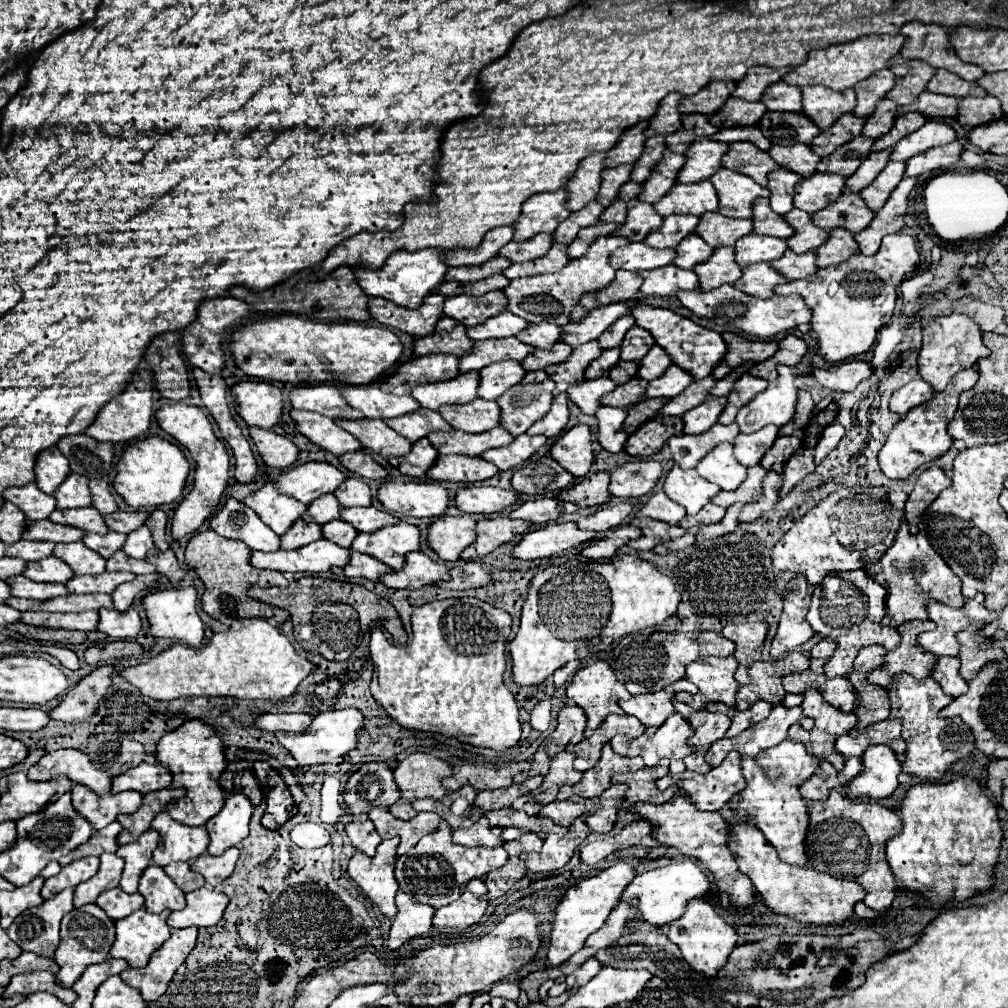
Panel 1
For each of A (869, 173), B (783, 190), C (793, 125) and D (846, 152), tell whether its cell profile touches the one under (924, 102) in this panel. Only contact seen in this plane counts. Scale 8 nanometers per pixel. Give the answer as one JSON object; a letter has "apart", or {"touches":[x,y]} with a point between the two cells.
{"A":"apart","B":"apart","C":"apart","D":"apart"}

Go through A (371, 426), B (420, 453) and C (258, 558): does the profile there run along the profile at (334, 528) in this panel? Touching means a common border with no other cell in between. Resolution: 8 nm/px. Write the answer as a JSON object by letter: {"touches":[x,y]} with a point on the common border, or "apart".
{"A":"apart","B":"apart","C":{"touches":[335,543]}}

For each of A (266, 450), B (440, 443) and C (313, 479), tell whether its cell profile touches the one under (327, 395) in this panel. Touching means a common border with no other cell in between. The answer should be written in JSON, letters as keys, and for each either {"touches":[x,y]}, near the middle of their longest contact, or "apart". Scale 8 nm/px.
{"A":"apart","B":"apart","C":"apart"}

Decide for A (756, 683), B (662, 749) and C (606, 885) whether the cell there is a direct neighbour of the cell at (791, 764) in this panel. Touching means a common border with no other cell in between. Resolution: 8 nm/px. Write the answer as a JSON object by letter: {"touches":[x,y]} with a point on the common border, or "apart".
{"A":"apart","B":"apart","C":"apart"}

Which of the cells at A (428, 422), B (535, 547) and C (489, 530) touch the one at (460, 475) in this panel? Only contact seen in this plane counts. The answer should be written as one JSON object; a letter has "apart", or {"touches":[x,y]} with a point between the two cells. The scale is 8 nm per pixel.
{"A":"apart","B":"apart","C":"apart"}

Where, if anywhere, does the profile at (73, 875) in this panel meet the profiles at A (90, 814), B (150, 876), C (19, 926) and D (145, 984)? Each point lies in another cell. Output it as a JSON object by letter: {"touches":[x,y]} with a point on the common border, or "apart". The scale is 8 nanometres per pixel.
{"A":"apart","B":"apart","C":{"touches":[59,892]},"D":"apart"}

